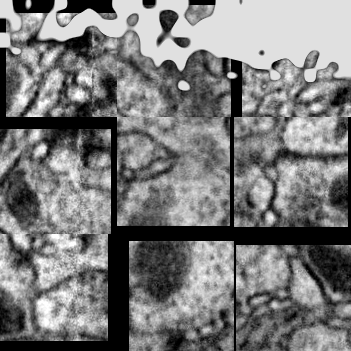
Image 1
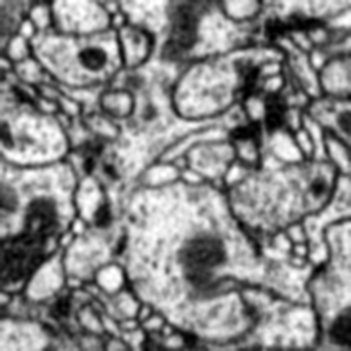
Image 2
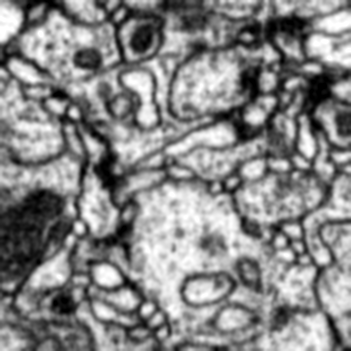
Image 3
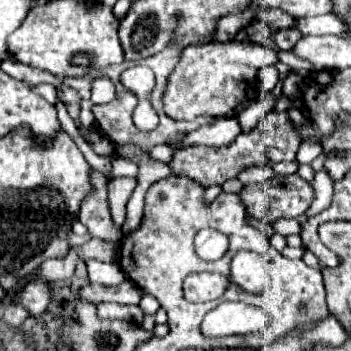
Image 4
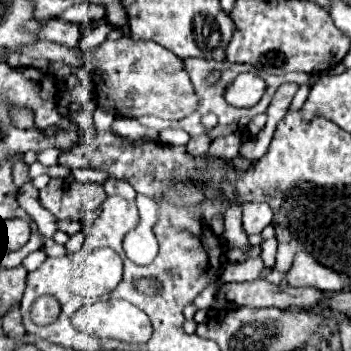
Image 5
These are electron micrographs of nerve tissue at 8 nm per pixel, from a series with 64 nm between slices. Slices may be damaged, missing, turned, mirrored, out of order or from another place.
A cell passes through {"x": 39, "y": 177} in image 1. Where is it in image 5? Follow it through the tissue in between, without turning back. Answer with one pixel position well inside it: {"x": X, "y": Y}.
{"x": 69, "y": 200}

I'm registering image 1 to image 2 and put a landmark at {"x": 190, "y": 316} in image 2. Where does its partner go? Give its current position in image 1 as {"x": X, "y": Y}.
{"x": 172, "y": 322}

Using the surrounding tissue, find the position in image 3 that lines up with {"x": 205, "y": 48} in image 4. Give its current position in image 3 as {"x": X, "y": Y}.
{"x": 205, "y": 48}

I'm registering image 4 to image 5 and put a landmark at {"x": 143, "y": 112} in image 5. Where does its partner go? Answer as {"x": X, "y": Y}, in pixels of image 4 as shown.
{"x": 207, "y": 112}

